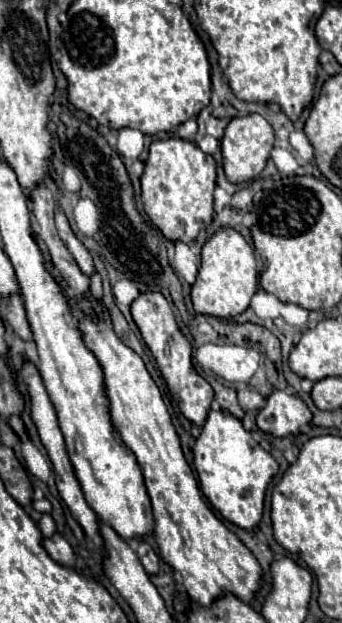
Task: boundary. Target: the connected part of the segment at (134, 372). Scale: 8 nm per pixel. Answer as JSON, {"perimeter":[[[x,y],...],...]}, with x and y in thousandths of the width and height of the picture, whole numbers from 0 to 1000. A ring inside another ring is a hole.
{"perimeter":[[[234,504],[228,530],[257,562],[281,571],[304,597],[304,629],[322,648],[322,681],[345,690],[357,709],[392,726],[415,754],[427,790],[450,819],[450,864],[468,880],[468,896],[532,921],[544,953],[602,973],[649,950],[684,950],[696,960],[731,966],[760,941],[760,905],[743,889],[673,854],[649,835],[608,815],[561,751],[550,748],[520,697],[497,677],[491,655],[450,610],[439,607],[415,575],[351,549],[327,520],[304,510],[275,514],[263,504]]]}

